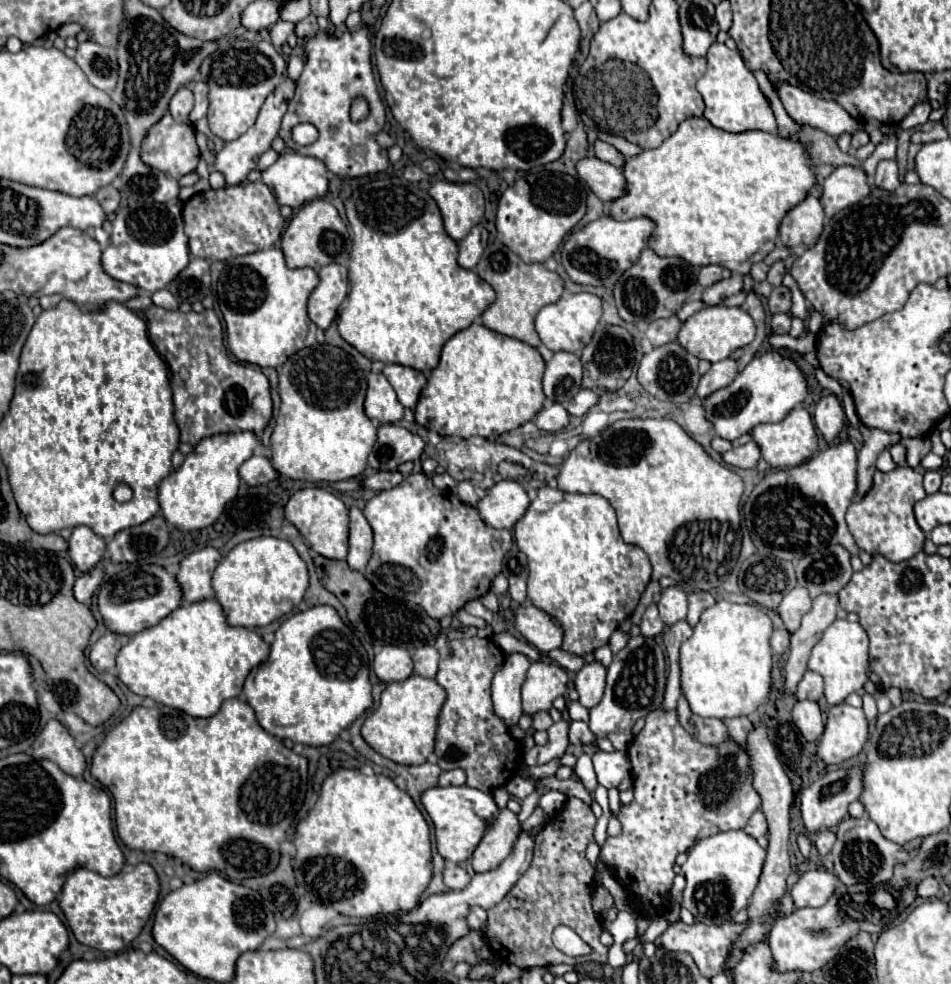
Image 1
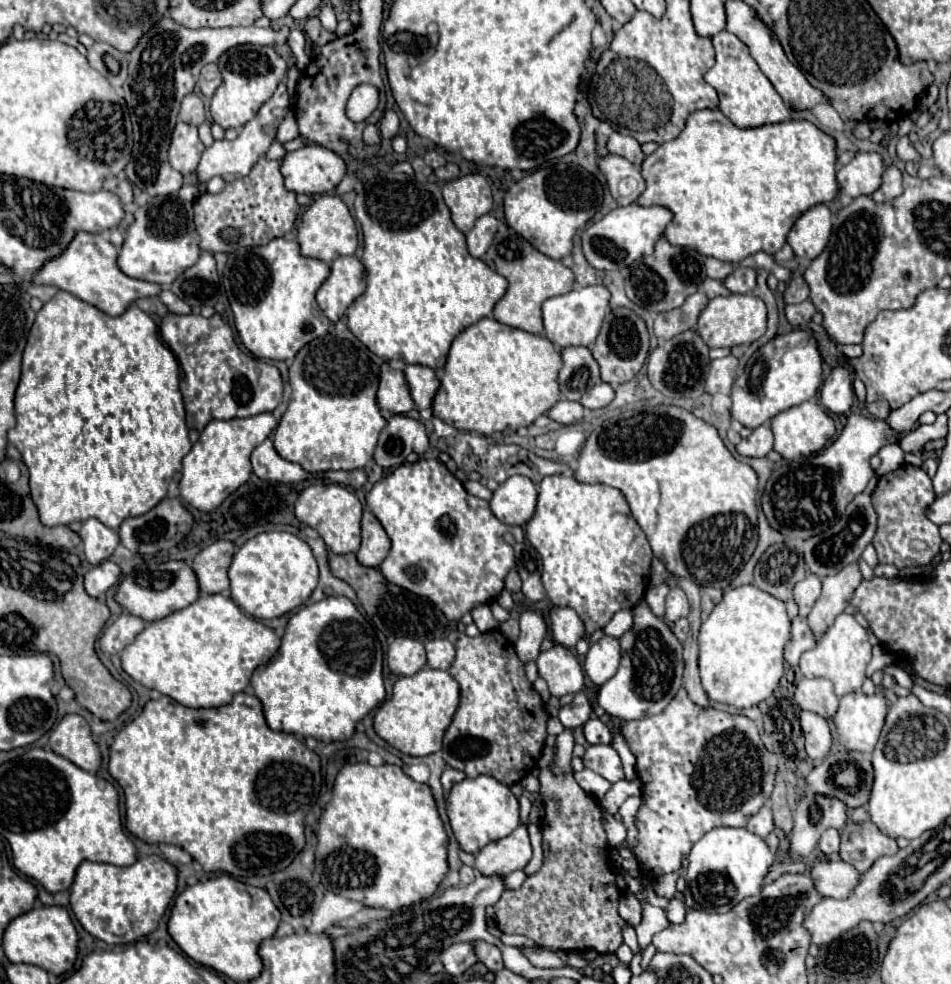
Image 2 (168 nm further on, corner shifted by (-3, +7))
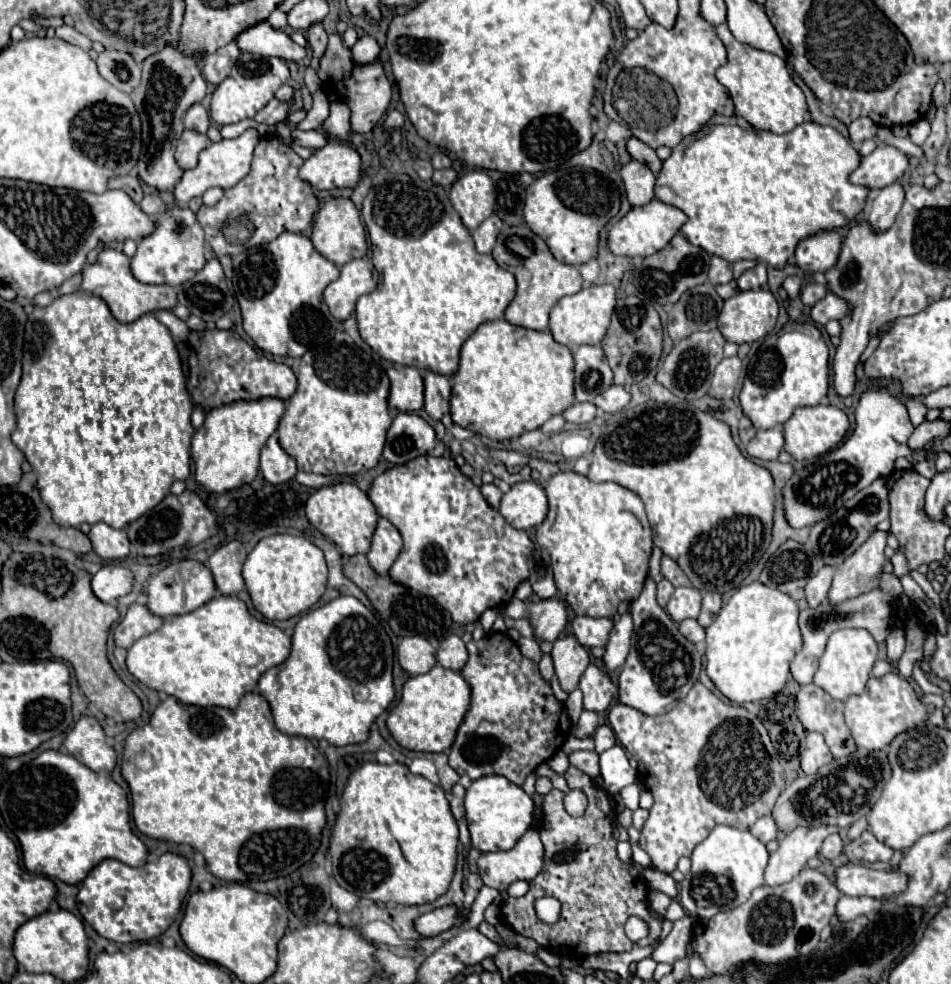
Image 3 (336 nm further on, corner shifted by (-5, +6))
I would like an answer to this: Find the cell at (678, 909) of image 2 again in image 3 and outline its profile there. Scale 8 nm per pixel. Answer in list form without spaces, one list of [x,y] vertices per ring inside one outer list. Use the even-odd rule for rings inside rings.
[[[683,916],[673,922],[673,930],[669,936],[653,950],[651,958],[655,962],[669,962],[673,964],[677,958],[685,956],[685,946],[689,942],[689,936],[693,934],[693,918]]]

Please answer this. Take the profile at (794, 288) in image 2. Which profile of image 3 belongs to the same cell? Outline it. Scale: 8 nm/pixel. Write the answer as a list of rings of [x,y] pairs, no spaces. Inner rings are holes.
[[[809,282],[801,288],[801,302],[805,306],[813,306],[817,300],[821,300],[825,296],[825,286],[823,284],[817,284],[817,282]]]

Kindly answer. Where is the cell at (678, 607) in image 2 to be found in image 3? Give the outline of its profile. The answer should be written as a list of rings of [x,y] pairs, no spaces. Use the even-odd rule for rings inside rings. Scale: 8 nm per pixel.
[[[685,586],[675,588],[673,596],[667,602],[667,614],[675,622],[681,622],[685,618],[697,618],[699,608],[701,608],[701,592],[695,588],[685,588]]]

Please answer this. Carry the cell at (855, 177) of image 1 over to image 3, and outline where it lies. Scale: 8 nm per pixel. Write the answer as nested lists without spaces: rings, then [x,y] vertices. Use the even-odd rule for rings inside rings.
[[[881,146],[875,148],[869,156],[861,158],[861,164],[849,176],[849,182],[865,186],[869,190],[879,190],[897,182],[897,178],[905,172],[907,164],[907,156],[899,152],[895,146]]]

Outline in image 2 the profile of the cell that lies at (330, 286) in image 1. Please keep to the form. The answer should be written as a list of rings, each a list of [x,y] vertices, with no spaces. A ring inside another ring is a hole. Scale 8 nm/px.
[[[337,257],[331,265],[331,275],[317,291],[317,303],[323,313],[337,323],[365,287],[363,263],[357,257]]]

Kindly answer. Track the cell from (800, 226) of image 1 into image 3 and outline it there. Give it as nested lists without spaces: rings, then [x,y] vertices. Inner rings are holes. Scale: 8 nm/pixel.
[[[821,230],[803,238],[795,248],[797,266],[805,272],[825,272],[837,262],[841,236],[837,230]]]

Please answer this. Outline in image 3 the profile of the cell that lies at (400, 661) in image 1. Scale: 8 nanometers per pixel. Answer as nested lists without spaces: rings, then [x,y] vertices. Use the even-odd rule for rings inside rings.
[[[421,636],[403,638],[397,650],[399,664],[409,674],[425,674],[435,666],[435,648]]]

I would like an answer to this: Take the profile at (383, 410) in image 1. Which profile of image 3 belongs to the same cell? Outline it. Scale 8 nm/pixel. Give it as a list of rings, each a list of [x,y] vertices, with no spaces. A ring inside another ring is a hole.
[[[389,368],[387,376],[391,380],[389,406],[401,412],[415,412],[423,408],[423,376],[417,368]]]

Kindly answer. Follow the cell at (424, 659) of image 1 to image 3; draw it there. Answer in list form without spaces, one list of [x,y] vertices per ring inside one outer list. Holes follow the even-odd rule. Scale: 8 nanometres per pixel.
[[[447,636],[437,648],[437,662],[447,670],[461,672],[467,658],[467,648],[459,636]]]

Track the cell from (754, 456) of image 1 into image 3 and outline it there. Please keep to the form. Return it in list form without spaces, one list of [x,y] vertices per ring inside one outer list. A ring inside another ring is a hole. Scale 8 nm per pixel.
[[[781,428],[757,430],[753,440],[747,444],[747,454],[753,458],[761,458],[761,460],[777,460],[781,448],[783,448]]]

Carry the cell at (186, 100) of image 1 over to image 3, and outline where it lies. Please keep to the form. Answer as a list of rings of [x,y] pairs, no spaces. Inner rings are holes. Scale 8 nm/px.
[[[199,102],[193,104],[187,110],[187,114],[185,114],[185,128],[201,132],[201,134],[207,132],[207,128],[209,128],[209,114],[207,114],[207,110]]]

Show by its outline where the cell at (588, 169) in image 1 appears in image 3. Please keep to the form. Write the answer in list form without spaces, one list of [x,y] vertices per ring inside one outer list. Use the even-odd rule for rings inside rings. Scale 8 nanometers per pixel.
[[[631,160],[621,166],[619,170],[623,184],[625,184],[625,194],[631,206],[645,206],[647,202],[653,200],[653,186],[655,186],[655,174],[641,162]]]

